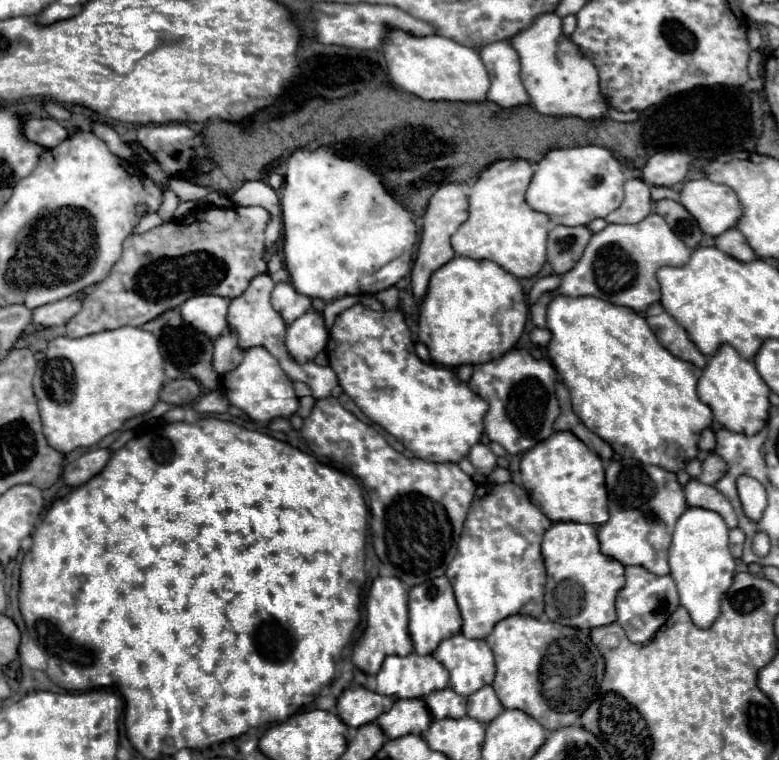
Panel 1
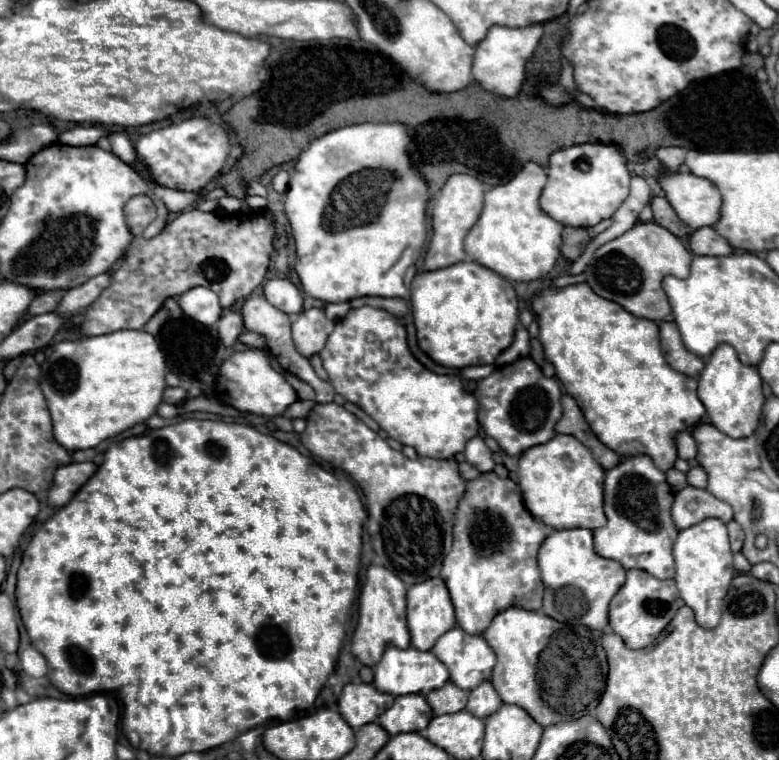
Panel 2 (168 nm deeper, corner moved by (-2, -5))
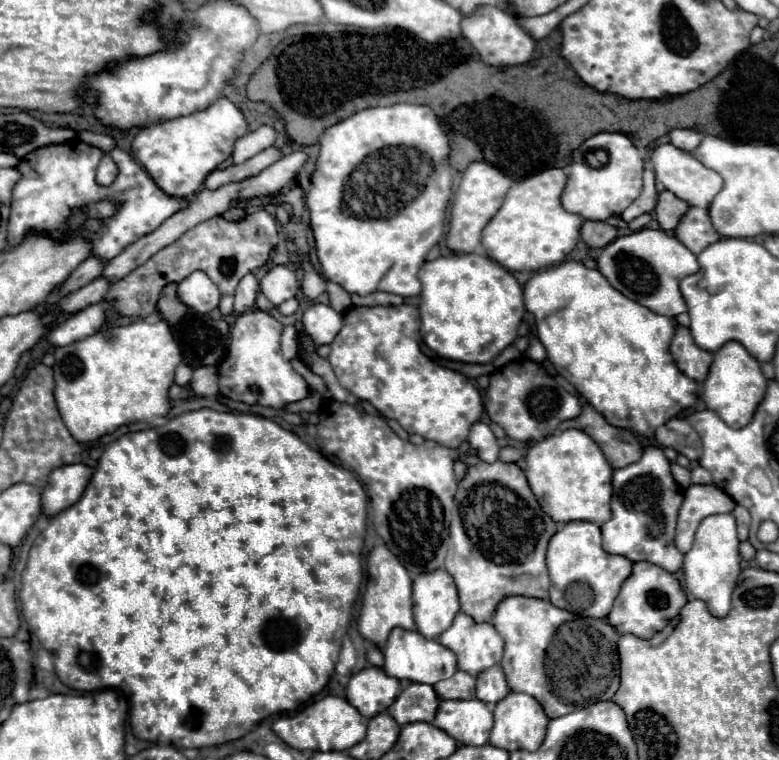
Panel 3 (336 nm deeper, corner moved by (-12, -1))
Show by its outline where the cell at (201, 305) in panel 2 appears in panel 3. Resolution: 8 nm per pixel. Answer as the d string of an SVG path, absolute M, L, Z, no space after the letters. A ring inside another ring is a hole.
M202 271L192 273L178 285L178 297L198 313L212 313L220 303L218 285Z

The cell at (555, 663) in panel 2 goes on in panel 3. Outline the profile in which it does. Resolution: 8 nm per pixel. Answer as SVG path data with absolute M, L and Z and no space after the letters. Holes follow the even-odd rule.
M506 597L496 607L492 625L506 643L502 669L510 689L532 695L544 707L548 717L566 715L570 711L566 705L582 709L614 697L620 683L616 651L620 635L606 623L606 619L572 615L544 599Z

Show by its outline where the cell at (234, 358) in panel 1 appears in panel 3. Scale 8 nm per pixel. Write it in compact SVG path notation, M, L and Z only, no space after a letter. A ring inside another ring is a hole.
M250 273L248 277L244 277L238 287L236 287L236 295L234 295L234 311L244 313L250 311L254 307L256 301L256 289L258 289L258 279Z

